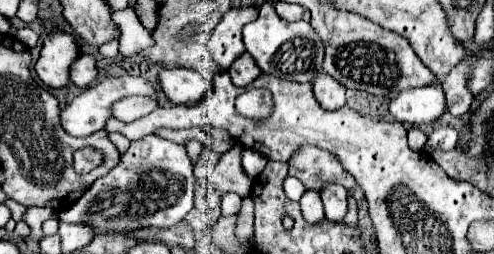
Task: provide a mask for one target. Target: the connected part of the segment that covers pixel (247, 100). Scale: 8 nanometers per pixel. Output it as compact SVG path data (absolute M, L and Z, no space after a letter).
M250 89L236 99L236 109L244 117L262 121L272 111L272 97L266 89Z

